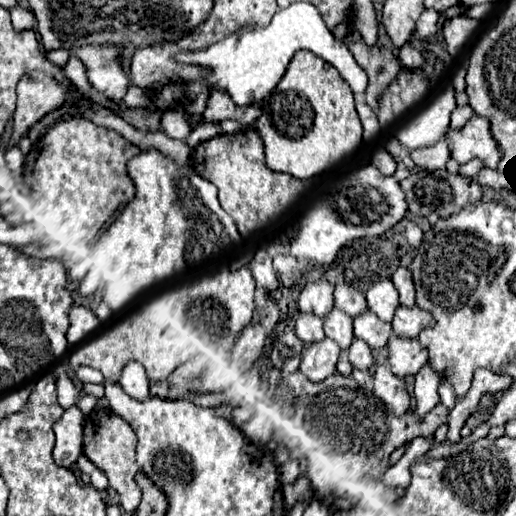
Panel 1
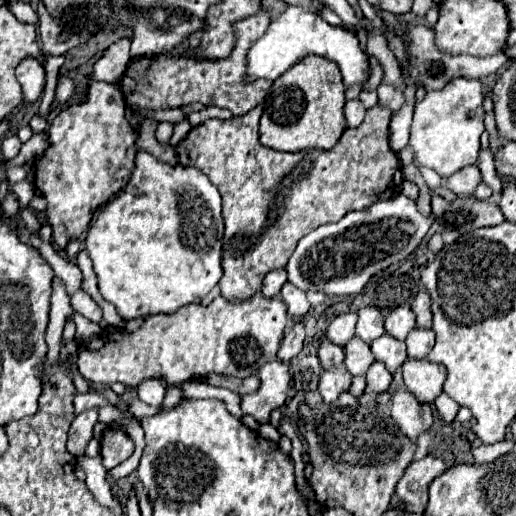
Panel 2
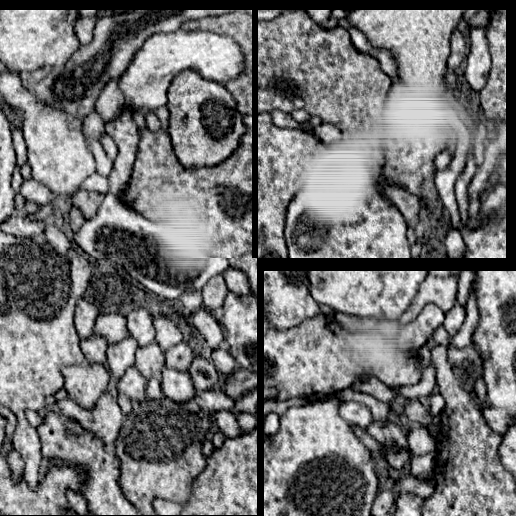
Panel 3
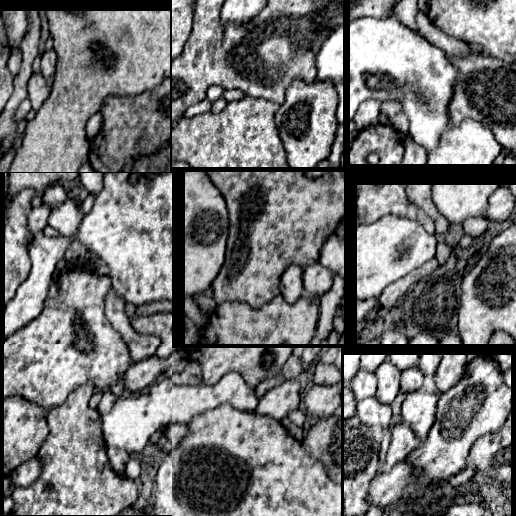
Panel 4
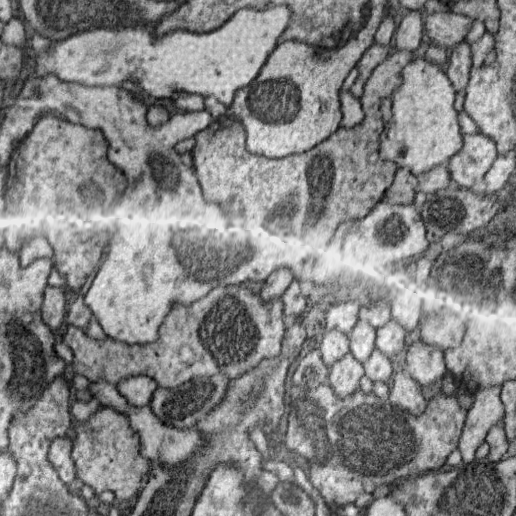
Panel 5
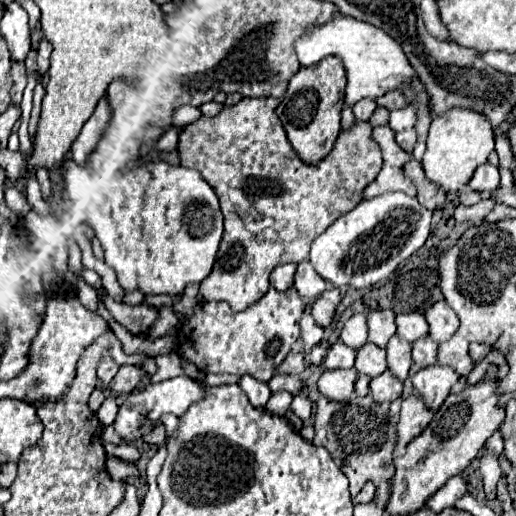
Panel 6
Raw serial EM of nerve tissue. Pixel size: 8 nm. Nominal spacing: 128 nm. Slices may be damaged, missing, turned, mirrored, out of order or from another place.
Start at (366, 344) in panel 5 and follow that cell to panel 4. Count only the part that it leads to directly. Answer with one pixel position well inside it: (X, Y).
(364, 387)

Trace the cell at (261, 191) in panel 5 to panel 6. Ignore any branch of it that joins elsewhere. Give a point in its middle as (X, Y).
(274, 206)

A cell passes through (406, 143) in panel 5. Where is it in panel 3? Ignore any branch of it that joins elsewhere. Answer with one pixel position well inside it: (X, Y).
(58, 158)

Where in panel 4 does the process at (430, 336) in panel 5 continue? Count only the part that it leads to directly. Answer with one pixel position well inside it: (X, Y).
(412, 380)

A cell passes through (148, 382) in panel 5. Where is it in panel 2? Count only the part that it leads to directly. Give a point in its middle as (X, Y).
(150, 392)

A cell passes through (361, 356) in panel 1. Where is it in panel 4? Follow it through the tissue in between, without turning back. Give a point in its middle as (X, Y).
(372, 414)

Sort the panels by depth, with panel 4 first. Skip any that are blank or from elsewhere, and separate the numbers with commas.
4, 6, 3, 2, 1, 5

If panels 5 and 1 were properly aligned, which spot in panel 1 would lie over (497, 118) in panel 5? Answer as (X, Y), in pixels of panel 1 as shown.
(482, 96)

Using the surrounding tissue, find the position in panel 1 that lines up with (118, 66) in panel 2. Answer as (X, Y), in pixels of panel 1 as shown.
(120, 71)

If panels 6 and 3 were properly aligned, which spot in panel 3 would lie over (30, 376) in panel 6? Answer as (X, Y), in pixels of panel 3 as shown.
(495, 395)

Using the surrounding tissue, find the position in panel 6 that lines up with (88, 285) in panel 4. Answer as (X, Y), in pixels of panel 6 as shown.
(88, 277)

